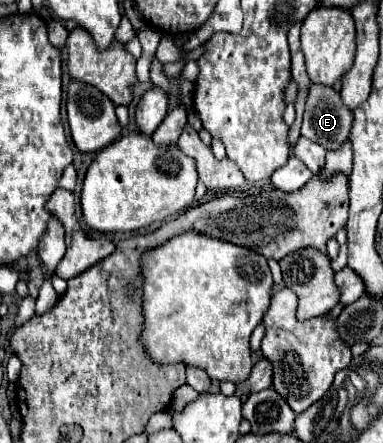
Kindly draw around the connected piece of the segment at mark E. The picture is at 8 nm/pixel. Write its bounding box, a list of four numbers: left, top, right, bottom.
[301,83,353,151]

